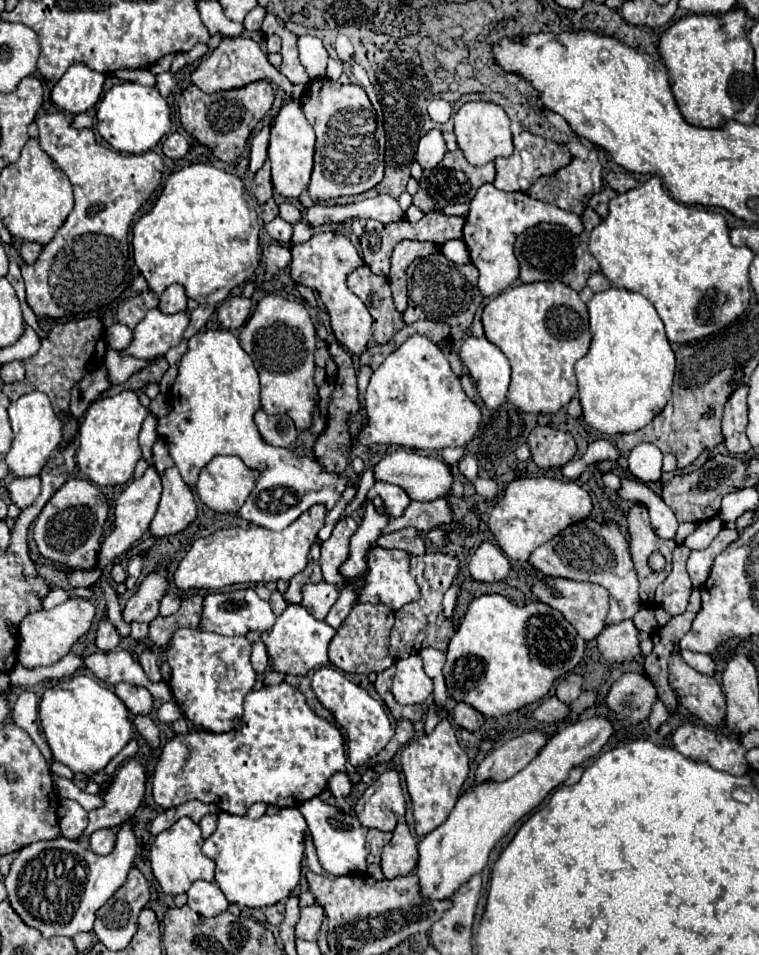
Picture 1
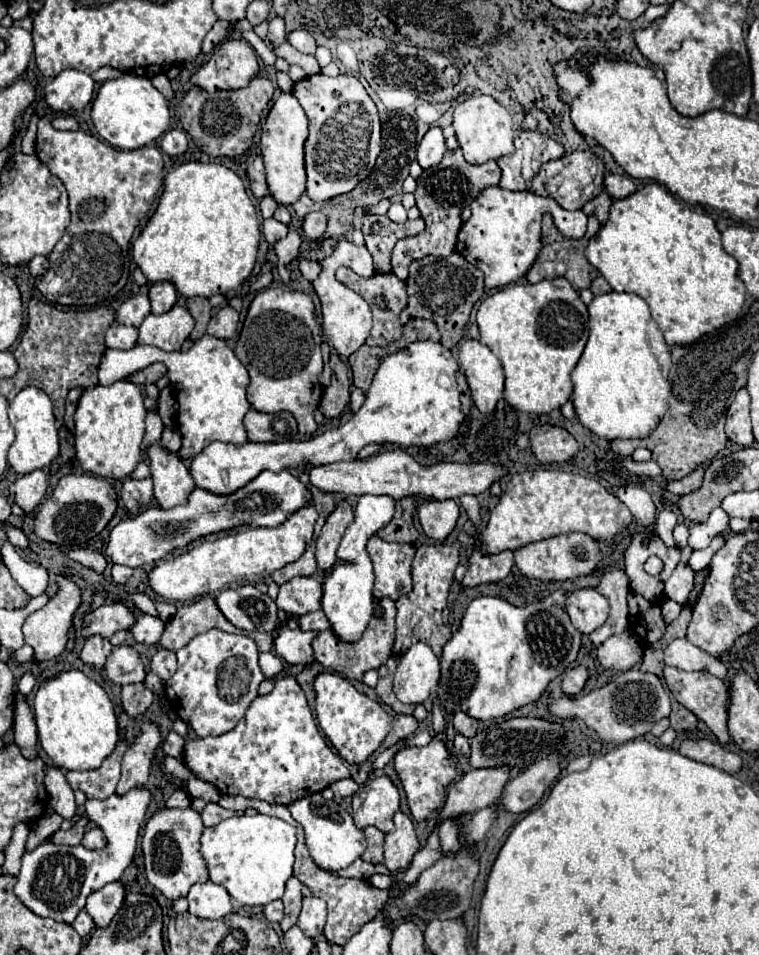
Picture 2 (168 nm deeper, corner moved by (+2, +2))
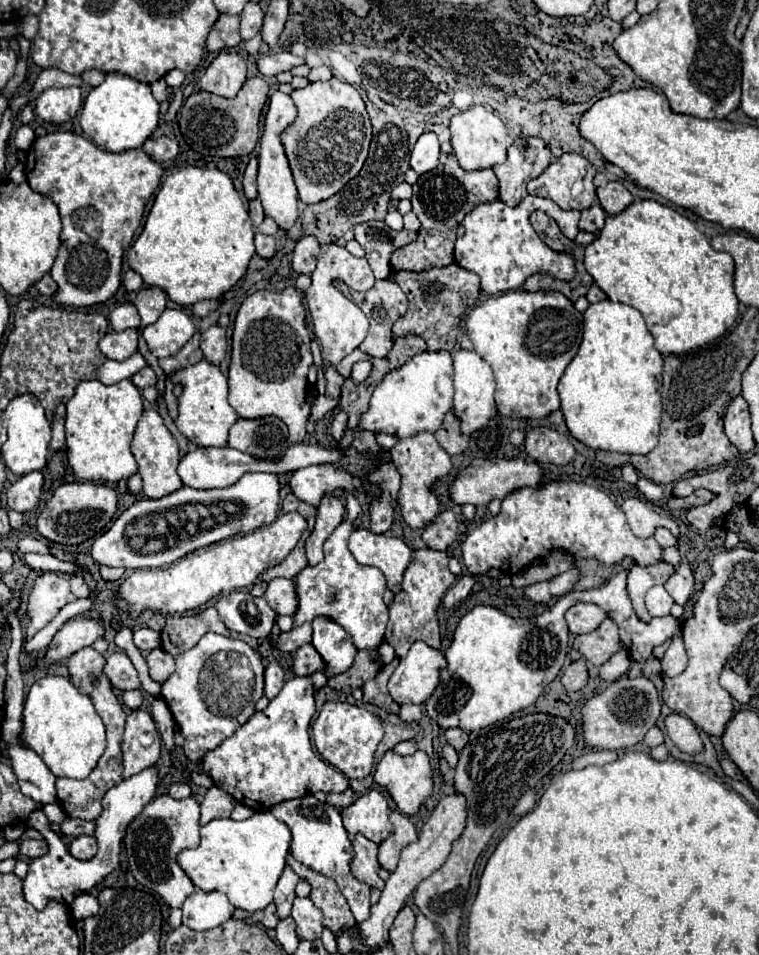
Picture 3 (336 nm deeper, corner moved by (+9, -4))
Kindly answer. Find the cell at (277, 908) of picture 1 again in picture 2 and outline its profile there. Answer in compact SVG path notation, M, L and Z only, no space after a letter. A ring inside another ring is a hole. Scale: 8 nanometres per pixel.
M274 900L264 906L264 916L268 922L280 922L284 912L282 912L282 900Z

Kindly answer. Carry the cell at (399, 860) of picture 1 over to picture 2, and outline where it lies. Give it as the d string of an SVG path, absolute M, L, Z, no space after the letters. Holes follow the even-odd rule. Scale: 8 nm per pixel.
M396 812L394 824L396 824L394 832L386 834L384 842L384 866L392 874L406 870L412 862L412 856L420 850L412 820L402 812Z

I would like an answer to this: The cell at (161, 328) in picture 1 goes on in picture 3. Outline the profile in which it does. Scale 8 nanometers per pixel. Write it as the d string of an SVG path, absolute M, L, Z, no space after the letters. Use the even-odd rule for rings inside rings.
M167 308L155 324L143 330L143 338L155 358L165 358L175 356L195 332L197 328L191 316L187 316L183 310Z

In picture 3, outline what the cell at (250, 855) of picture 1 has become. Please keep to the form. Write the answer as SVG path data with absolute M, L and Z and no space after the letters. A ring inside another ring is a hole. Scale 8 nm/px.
M255 812L241 822L217 818L201 826L201 844L193 850L181 850L177 864L191 878L195 888L203 892L225 892L235 908L255 912L273 902L273 890L285 868L289 842L291 832L287 824L273 818L271 812Z

